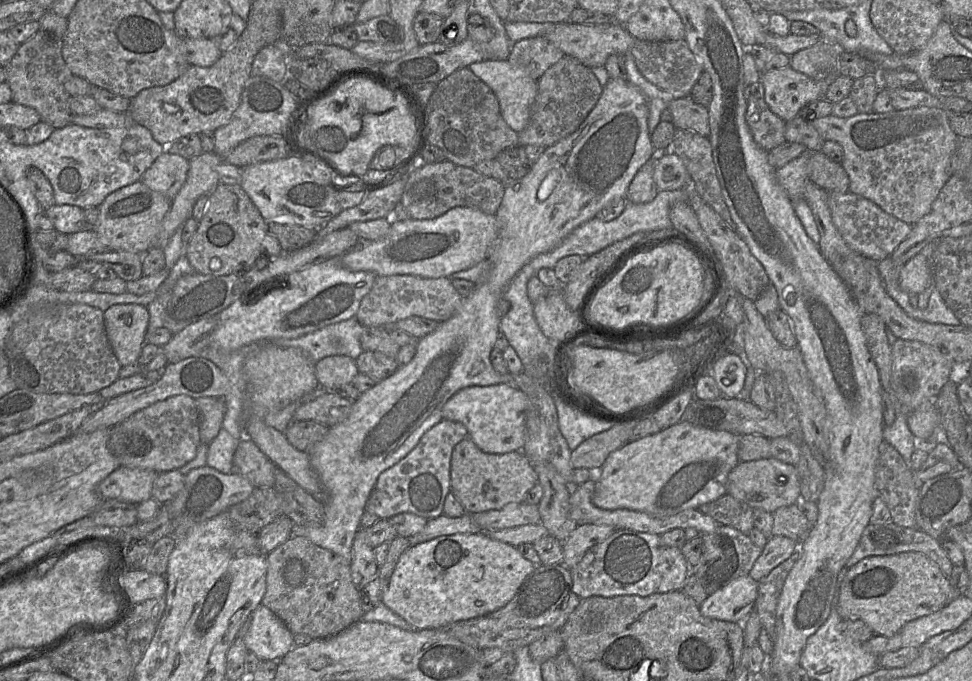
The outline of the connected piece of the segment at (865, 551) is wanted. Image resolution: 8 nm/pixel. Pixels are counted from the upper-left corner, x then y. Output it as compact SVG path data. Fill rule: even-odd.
M892 521L883 524L868 524L864 529L861 539L852 556L845 566L851 568L862 559L870 556L894 555L903 552L922 553L935 562L943 574L950 579L953 572L953 564L941 545L941 540L935 539L918 528L899 526Z

